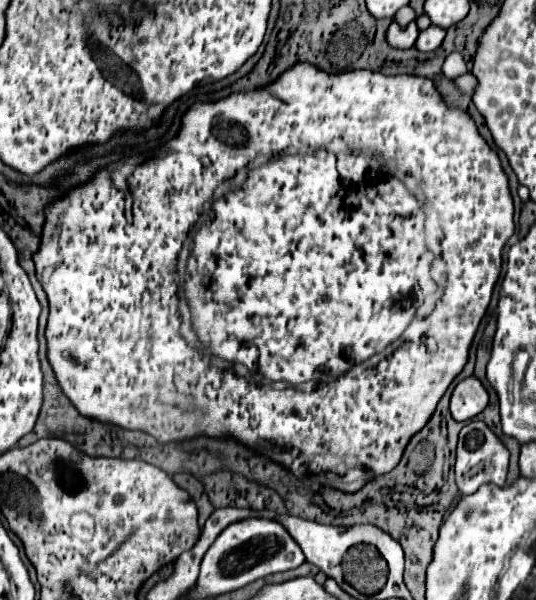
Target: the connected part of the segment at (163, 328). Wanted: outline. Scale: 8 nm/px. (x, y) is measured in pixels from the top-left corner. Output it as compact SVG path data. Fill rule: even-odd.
M296 64L296 68L290 68L288 72L284 72L284 76L280 76L280 80L276 80L276 84L266 86L266 88L264 88L264 92L232 94L232 96L228 96L228 98L224 98L224 100L218 100L218 102L206 102L206 104L204 104L204 102L196 102L196 104L194 104L194 106L192 106L192 108L186 112L186 116L182 118L182 130L180 130L178 138L174 138L172 142L168 142L168 150L166 150L166 154L153 156L150 153L145 153L139 155L138 160L137 157L124 157L122 160L124 162L139 161L138 164L136 164L136 168L134 168L134 174L128 178L128 188L130 188L132 198L134 198L134 206L132 206L134 220L132 220L132 224L128 224L128 222L126 222L126 218L124 218L124 192L120 192L120 190L116 190L116 188L114 188L112 178L110 178L110 176L106 176L106 172L98 172L98 174L94 176L94 180L92 180L92 182L84 184L84 186L82 186L82 188L78 188L78 190L72 190L72 192L70 192L70 194L68 194L64 200L58 200L58 202L56 202L56 204L52 204L50 208L46 208L46 224L44 224L44 230L42 230L42 244L40 244L40 250L36 252L36 256L33 258L34 264L36 265L36 276L40 279L40 282L44 284L44 292L48 294L48 300L50 300L50 316L48 316L48 326L46 326L46 338L48 338L48 360L50 360L50 364L52 364L54 372L56 372L58 384L64 388L64 394L66 394L66 396L72 400L72 404L74 404L74 406L76 406L80 412L84 412L84 414L88 414L88 416L92 416L92 418L98 418L98 420L108 420L108 422L112 422L112 424L120 424L122 428L130 428L130 430L144 430L144 432L148 432L148 434L156 436L156 440L158 440L158 442L164 442L164 444L166 444L166 442L172 442L172 440L184 440L184 438L192 438L192 436L196 436L196 434L208 434L208 436L226 436L226 434L232 434L234 438L238 438L238 440L240 440L240 442L244 442L246 446L254 448L256 452L264 452L264 454L272 456L276 462L282 462L282 464L284 464L286 468L290 468L290 470L292 470L296 476L300 476L300 464L304 464L304 462L310 462L310 466L312 466L312 472L314 472L314 474L318 474L318 472L322 472L322 470L332 470L332 472L336 472L338 476L344 476L344 474L346 474L348 470L352 470L352 468L364 468L364 470L368 470L368 474L372 474L372 476L378 476L378 474L390 472L390 470L392 470L392 468L394 468L394 466L400 462L400 456L402 456L402 452L404 452L404 448L406 448L406 444L408 444L410 436L412 436L416 430L420 430L420 426L424 426L424 424L428 422L428 416L432 416L432 412L434 412L434 408L436 408L438 400L442 398L442 394L446 392L446 388L450 386L450 382L452 382L452 380L458 376L458 372L464 368L464 364L466 364L466 360L468 360L468 350L470 350L472 338L474 338L474 334L476 334L476 330L478 330L478 324L480 324L482 316L486 314L486 308L488 308L490 298L492 298L494 284L496 284L496 280L498 280L498 276L500 276L500 266L502 266L502 248L504 248L506 240L508 240L508 238L514 234L514 204L512 204L512 196L510 196L510 190L508 190L508 178L506 178L506 174L504 174L504 170L502 170L502 166L500 166L498 154L496 154L496 152L494 152L494 150L492 150L492 148L490 148L490 146L484 142L484 138L478 134L476 124L472 124L472 118L470 118L470 116L462 116L462 112L460 112L460 110L448 108L448 106L442 102L442 96L436 92L434 84L432 84L430 80L424 80L424 78L418 78L418 76L384 76L384 74L376 74L376 72L368 72L368 70L356 70L356 72L344 72L344 74L340 74L340 76L328 76L326 72L320 72L318 68L312 68L312 64ZM334 140L342 140L342 142L348 146L348 150L350 150L350 152L332 154L330 150L326 150L326 148L328 148L328 144L330 144L330 142L334 142ZM260 154L264 154L266 158L274 158L274 160L266 162L264 166L260 166L260 168L256 168L256 170L250 170L250 172L248 172L248 178L246 178L244 182L236 182L236 184L232 184L228 194L222 192L222 185L219 185L220 187L218 187L216 190L216 197L221 195L224 196L222 196L222 198L218 198L218 200L214 202L214 206L212 206L212 212L214 212L214 214L212 214L212 218L206 218L206 220L204 220L204 222L198 226L196 234L192 236L192 250L190 250L191 246L184 246L184 240L186 240L188 232L194 228L194 224L198 222L198 218L200 218L200 214L202 214L202 206L204 206L208 200L212 200L212 196L214 196L214 188L216 188L218 184L222 184L222 182L224 182L224 178L234 178L238 170L248 167L251 160L256 158L256 156L260 156ZM376 154L378 154L378 156L382 156L386 162L394 162L400 174L406 174L406 176L412 176L414 180L420 180L420 182L424 184L424 196L426 196L426 200L430 200L430 202L434 204L436 212L438 212L438 224L440 224L440 230L442 230L442 234L444 234L444 236L442 236L442 252L440 252L440 256L442 256L442 260L444 260L444 262L446 262L446 266L448 266L448 276L446 267L440 268L438 265L436 266L435 269L438 270L439 275L437 275L438 277L435 277L435 281L437 284L439 284L439 289L430 297L426 297L423 301L422 307L417 310L417 315L426 315L423 320L428 320L428 336L436 340L436 346L438 346L438 348L436 348L436 354L428 354L424 346L414 344L414 342L420 341L425 334L425 330L416 328L416 325L414 327L413 323L410 324L410 320L414 318L414 308L412 308L412 302L416 300L416 292L420 290L420 280L422 280L422 276L424 276L424 274L428 274L428 268L430 268L430 254L428 254L428 252L426 252L426 248L424 248L424 234L422 234L422 222L424 222L424 214L420 212L420 204L418 204L418 200L416 200L416 198L414 198L414 196L412 196L412 194L406 190L406 186L404 186L404 184L402 184L398 178L394 178L394 174L392 174L390 170L384 170L384 168L378 164ZM185 269L186 282L184 282L184 290L186 290L186 298L188 298L188 304L190 304L190 310L192 310L192 324L194 324L194 330L196 330L198 338L200 338L202 342L210 344L212 354L216 354L216 356L220 356L220 358L224 358L224 360L230 360L230 362L244 362L244 364L246 364L250 370L260 370L260 372L264 372L264 374L266 374L270 380L274 380L274 382L276 382L276 380L286 380L286 382L290 382L290 384L300 384L300 382L306 382L306 380L314 380L314 382L318 382L322 376L328 376L328 374L344 374L344 372L348 370L350 362L362 362L362 360L370 358L370 356L372 356L372 354L376 354L376 352L381 353L372 356L370 359L360 364L353 363L349 370L350 376L340 376L336 382L330 382L330 384L320 384L320 386L316 386L314 389L312 382L302 384L304 390L300 390L300 388L284 388L284 390L276 390L276 388L272 388L272 386L256 386L252 378L242 378L242 376L245 377L248 375L248 369L241 363L232 364L235 374L232 374L232 372L230 372L230 374L226 374L224 369L228 368L228 362L212 357L210 364L210 356L208 356L206 352L198 350L198 348L204 349L204 345L198 340L196 335L189 335L191 328L191 325L189 325L189 306L183 296L178 296L178 290L180 290L180 274L185 273ZM278 446L296 448L296 456L292 456L290 452L280 452L280 450L274 450L274 448L278 448Z

